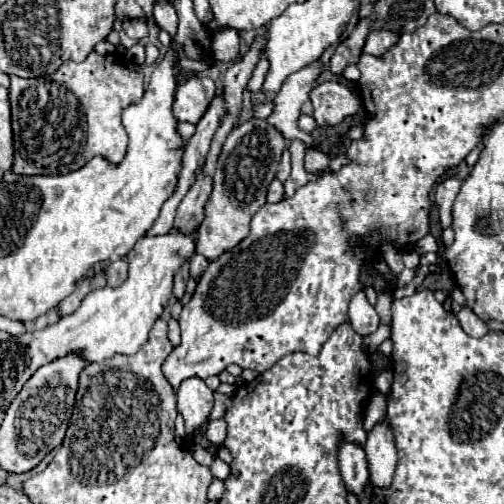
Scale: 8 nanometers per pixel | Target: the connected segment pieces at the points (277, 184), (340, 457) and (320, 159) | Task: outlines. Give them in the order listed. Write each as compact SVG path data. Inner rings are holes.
M275 179L269 185L269 193L267 193L267 201L269 203L279 203L283 199L283 183L279 179Z
M341 439L339 451L337 451L337 461L339 461L339 469L341 469L341 477L345 481L345 487L351 493L361 495L363 487L369 481L369 469L367 469L367 457L365 457L363 445Z
M307 149L305 153L305 169L327 169L329 167L329 157L321 153L319 149Z

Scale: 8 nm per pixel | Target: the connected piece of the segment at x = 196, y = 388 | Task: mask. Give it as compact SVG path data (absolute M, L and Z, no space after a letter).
M191 377L185 379L177 389L177 411L185 419L185 433L191 435L201 427L213 409L213 391L205 385L203 379Z

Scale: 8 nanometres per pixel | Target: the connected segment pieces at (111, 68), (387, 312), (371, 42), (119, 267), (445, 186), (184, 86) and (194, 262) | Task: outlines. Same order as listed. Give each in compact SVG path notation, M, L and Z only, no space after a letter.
M95 51L81 63L65 61L53 75L39 79L23 79L13 75L9 87L11 117L13 117L13 171L19 175L65 175L81 169L95 155L103 155L111 163L121 163L127 151L127 131L121 123L121 113L127 105L137 103L145 92L145 68L137 67L119 53L99 55Z
M387 293L379 295L379 301L377 301L375 309L377 309L379 317L381 317L381 323L389 325L391 323L391 297Z
M371 31L367 41L365 41L365 47L363 47L363 53L371 53L371 55L383 55L391 45L395 45L399 39L397 33L391 33L391 31Z
M119 259L115 263L109 263L105 269L105 275L107 275L109 287L119 287L127 279L127 259Z
M461 163L459 165L459 173L451 179L445 179L439 183L437 191L435 191L435 203L439 207L439 215L441 215L441 227L449 227L451 225L451 207L453 207L453 201L459 193L459 187L461 187L461 181L469 175L469 167L467 163Z
M193 75L191 79L185 79L175 93L175 103L173 103L173 115L177 121L187 121L187 123L197 123L213 97L217 95L215 81L203 75Z
M195 253L193 259L191 259L191 263L189 263L189 273L191 273L191 277L193 277L193 279L199 279L199 277L203 275L203 271L205 271L207 265L209 265L209 261L207 261L203 255Z

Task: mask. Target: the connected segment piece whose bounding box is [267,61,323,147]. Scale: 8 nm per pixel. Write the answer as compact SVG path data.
M315 61L315 63L295 71L293 75L289 75L285 79L285 83L281 85L281 91L277 91L277 95L271 97L273 115L269 115L267 123L277 127L277 131L281 131L281 135L287 141L301 139L307 143L307 147L315 147L311 135L299 131L297 119L301 115L301 105L309 99L309 91L315 87L315 79L319 77L321 67L323 67L323 63Z

